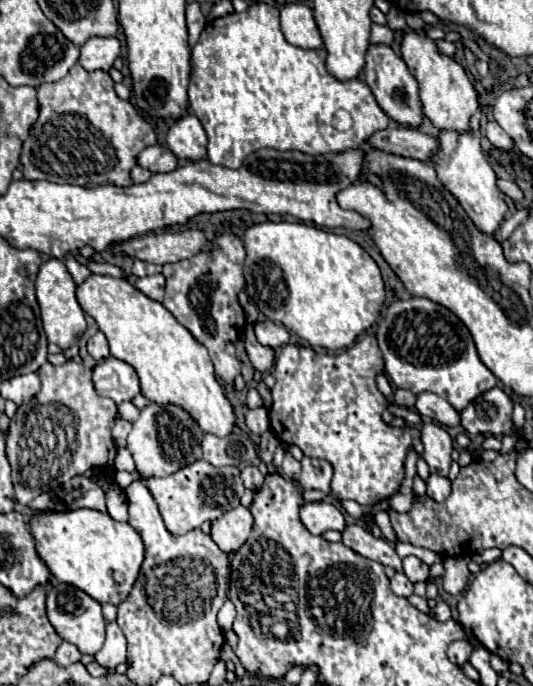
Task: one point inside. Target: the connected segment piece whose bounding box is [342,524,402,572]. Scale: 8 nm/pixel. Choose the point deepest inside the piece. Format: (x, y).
(356, 537)

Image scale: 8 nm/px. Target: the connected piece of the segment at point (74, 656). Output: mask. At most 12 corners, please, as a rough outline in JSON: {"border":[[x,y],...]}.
{"border":[[62,642],[54,662],[70,666],[78,662],[80,650],[70,642]]}

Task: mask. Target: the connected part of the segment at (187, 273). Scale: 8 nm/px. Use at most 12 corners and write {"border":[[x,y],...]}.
{"border":[[214,248],[164,264],[164,306],[206,346],[216,376],[240,374],[246,250]]}

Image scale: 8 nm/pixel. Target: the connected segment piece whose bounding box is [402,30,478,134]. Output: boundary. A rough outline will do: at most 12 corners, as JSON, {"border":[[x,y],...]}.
{"border":[[408,30],[402,58],[422,112],[440,130],[470,132],[478,92],[428,36]]}

